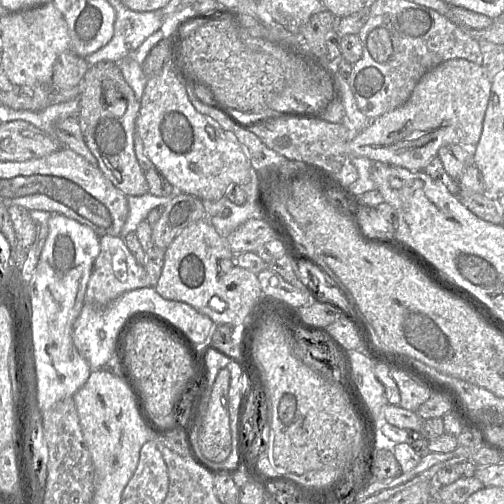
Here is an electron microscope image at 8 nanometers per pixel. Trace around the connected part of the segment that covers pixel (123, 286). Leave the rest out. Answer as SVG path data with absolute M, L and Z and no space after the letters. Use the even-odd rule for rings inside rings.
M111 235L100 237L100 253L93 264L86 289L85 302L106 306L125 292L148 286L150 286L150 280L144 266L137 263L124 238Z

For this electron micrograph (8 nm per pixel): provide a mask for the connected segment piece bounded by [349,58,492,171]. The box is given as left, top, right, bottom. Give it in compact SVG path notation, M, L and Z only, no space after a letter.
M456 58L423 75L409 99L372 119L349 140L349 156L364 156L412 171L423 171L441 146L459 144L474 148L481 136L491 81L482 65Z

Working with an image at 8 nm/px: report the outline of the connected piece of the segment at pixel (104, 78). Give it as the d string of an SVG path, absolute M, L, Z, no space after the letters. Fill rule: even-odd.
M101 61L89 66L80 83L79 111L77 119L86 145L97 159L98 167L104 176L126 196L141 196L149 192L145 172L141 168L134 148L136 120L141 101L125 81L118 63ZM114 86L126 101L126 112L121 117L114 116L107 109L105 89Z

